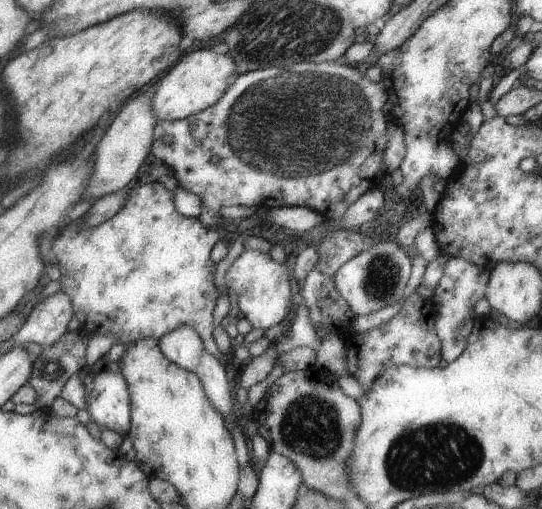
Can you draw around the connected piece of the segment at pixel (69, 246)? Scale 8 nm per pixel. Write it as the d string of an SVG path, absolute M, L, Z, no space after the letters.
M159 182L146 183L146 185L142 185L142 187L129 189L126 206L123 206L123 209L119 210L119 213L116 213L110 220L89 229L88 226L85 226L85 219L80 217L70 222L61 233L58 233L58 235L54 237L54 254L56 255L58 260L57 264L61 270L61 277L59 278L61 284L60 292L64 293L70 299L73 313L81 324L81 331L88 333L88 335L92 337L116 335L116 337L118 337L117 343L122 342L124 344L132 344L147 338L153 338L159 341L166 333L171 333L178 327L189 326L191 329L194 329L194 332L204 343L206 352L216 357L225 367L225 356L220 352L213 337L213 311L219 297L219 291L213 281L215 279L214 274L217 265L212 262L211 252L219 241L219 234L204 226L198 217L185 217L176 211L173 191L166 189L166 187Z

